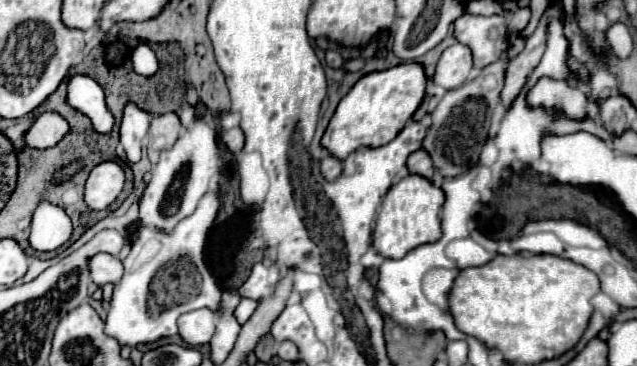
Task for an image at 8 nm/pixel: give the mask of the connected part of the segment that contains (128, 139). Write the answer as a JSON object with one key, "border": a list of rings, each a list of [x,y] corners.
{"border":[[[128,103],[124,107],[124,119],[120,125],[120,143],[130,163],[136,163],[140,159],[142,139],[146,137],[148,127],[150,127],[150,113],[146,113],[134,103]]]}

